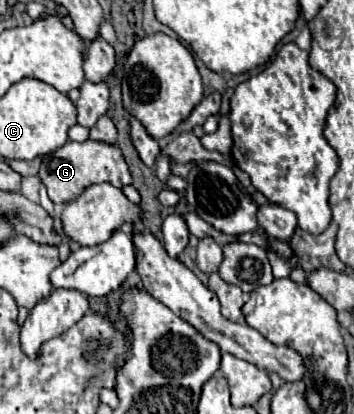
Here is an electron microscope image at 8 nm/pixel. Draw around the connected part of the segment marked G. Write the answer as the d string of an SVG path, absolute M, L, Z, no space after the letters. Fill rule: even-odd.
M86 140L86 142L66 142L62 148L54 150L50 156L42 158L38 178L48 190L48 196L54 204L70 202L78 198L78 194L96 182L108 182L116 188L122 188L126 184L132 184L130 170L122 158L122 152L118 146Z

